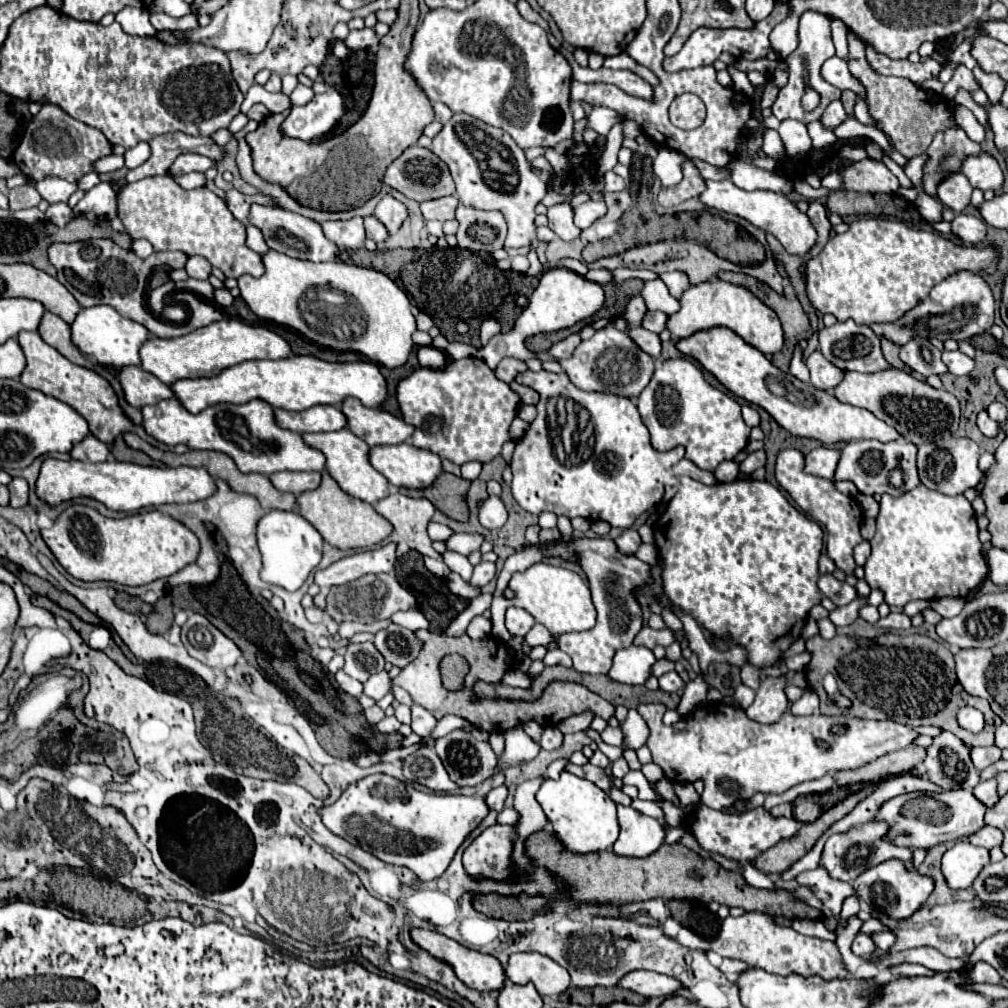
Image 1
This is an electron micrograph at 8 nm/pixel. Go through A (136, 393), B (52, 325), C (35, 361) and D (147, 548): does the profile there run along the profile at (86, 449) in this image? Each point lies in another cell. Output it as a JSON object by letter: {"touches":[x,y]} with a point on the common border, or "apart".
{"A":"apart","B":"apart","C":{"touches":[100,440]},"D":"apart"}

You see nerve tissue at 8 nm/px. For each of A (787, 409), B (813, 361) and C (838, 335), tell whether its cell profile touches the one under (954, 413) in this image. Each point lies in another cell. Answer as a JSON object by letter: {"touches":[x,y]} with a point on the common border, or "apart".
{"A":{"touches":[868,411]},"B":{"touches":[839,383]},"C":{"touches":[868,373]}}

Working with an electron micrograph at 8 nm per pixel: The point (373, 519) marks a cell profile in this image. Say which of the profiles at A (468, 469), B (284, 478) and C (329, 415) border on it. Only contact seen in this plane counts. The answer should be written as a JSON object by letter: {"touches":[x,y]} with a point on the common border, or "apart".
{"A":"apart","B":{"touches":[313,489]},"C":"apart"}

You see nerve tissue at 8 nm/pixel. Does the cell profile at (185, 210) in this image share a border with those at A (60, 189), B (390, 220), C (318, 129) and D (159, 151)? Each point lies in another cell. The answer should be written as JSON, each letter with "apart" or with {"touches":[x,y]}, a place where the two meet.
{"A":"apart","B":"apart","C":"apart","D":{"touches":[145,177]}}

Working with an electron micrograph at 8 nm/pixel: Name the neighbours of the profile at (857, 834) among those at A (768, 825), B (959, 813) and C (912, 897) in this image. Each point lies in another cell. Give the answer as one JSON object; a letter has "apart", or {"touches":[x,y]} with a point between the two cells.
{"A":"apart","B":{"touches":[888,834]},"C":{"touches":[880,863]}}

